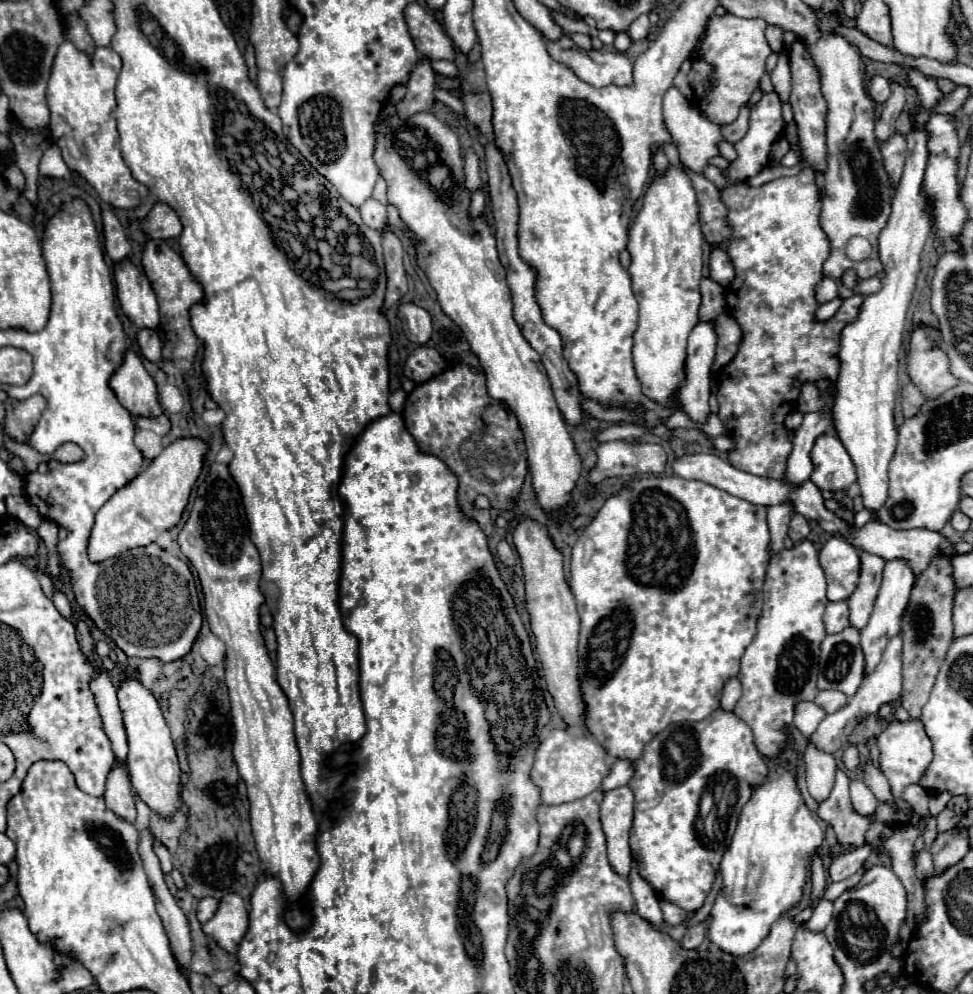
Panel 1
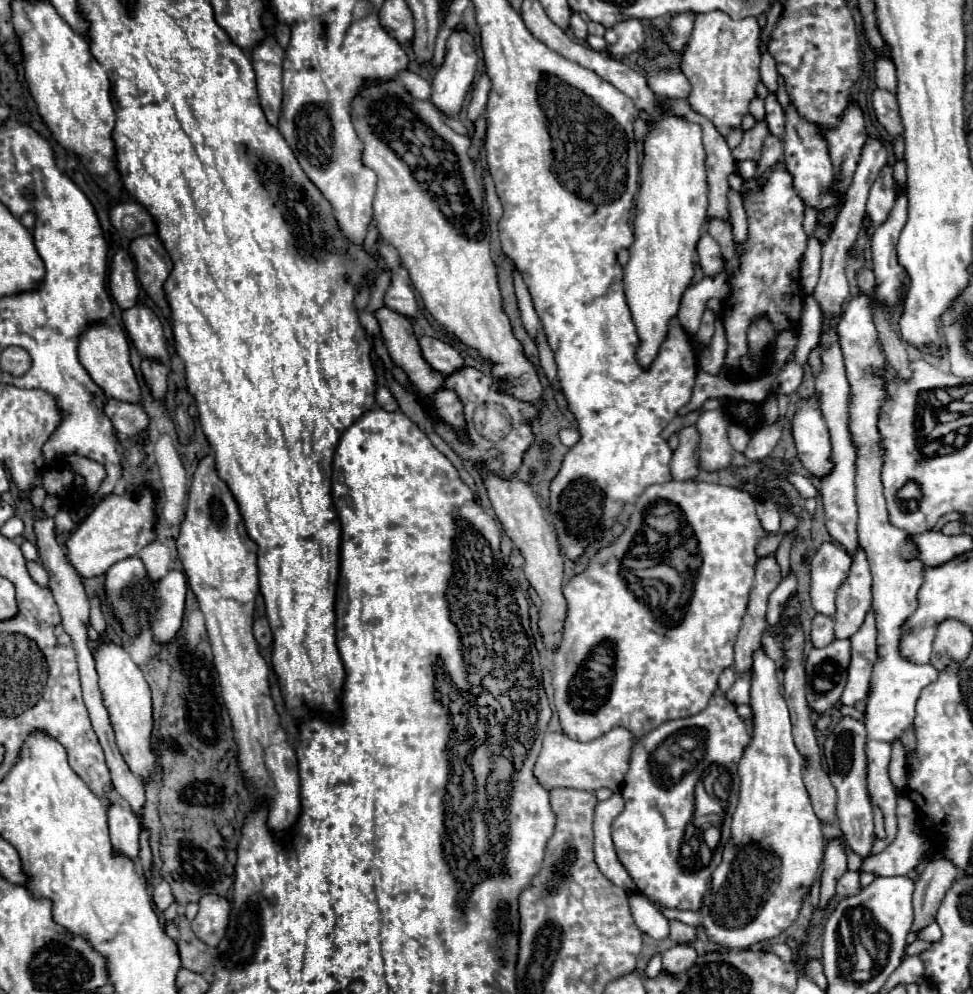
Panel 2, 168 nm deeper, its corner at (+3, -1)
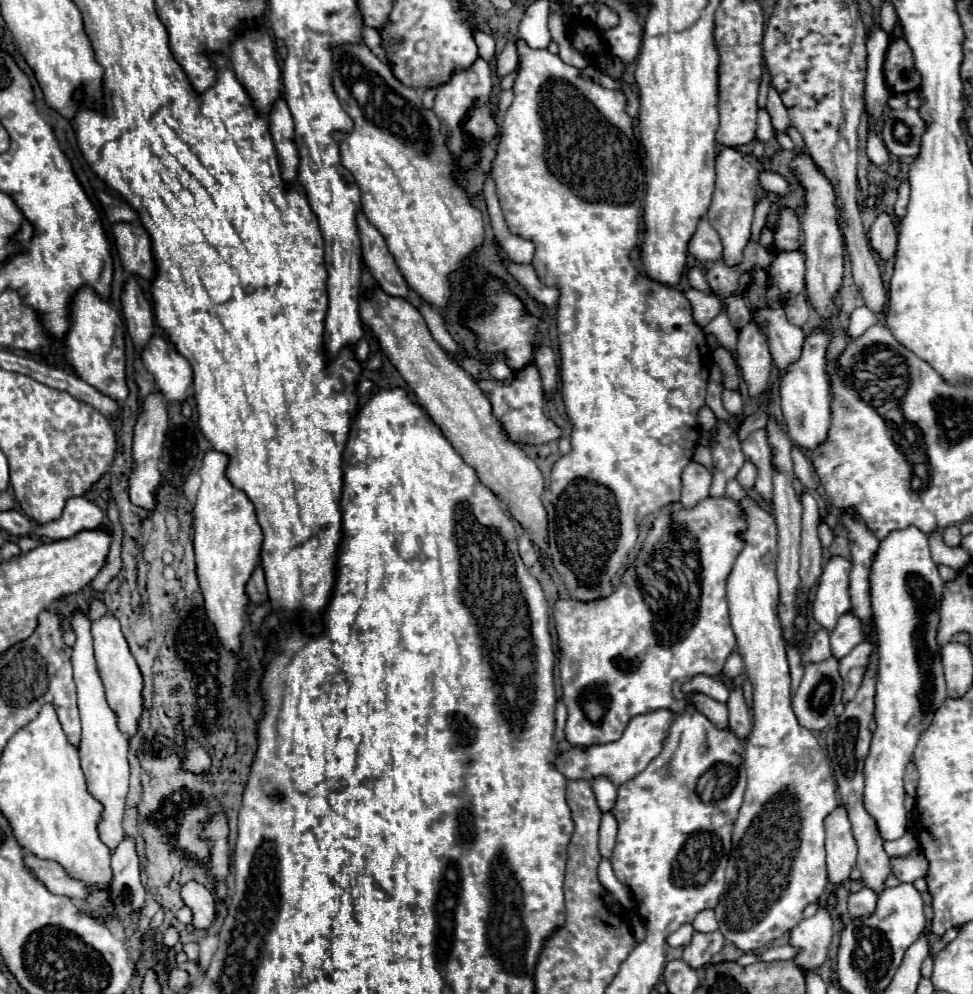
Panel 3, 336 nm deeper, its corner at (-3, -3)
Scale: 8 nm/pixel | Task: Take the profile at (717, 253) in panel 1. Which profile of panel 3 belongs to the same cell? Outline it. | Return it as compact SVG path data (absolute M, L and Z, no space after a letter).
M705 217L699 219L699 225L687 245L687 251L701 263L707 263L707 261L717 261L721 257L721 241L719 241L719 235L717 231L713 231L713 227L709 225L709 221Z

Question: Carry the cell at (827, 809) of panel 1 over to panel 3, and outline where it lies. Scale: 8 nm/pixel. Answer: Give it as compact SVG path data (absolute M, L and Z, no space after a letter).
M819 907L819 911L813 917L803 919L789 933L787 943L799 949L799 953L793 957L793 963L803 973L819 969L827 959L831 939L833 939L833 919L829 907Z

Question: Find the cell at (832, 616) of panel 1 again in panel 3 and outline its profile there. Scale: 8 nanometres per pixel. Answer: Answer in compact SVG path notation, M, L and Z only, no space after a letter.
M819 629L811 641L809 641L809 649L805 649L801 653L801 661L807 663L819 663L831 657L831 649L829 649L829 631L827 629Z

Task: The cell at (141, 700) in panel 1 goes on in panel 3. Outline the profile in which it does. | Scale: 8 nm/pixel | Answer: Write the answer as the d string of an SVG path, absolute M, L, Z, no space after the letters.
M107 613L105 617L97 619L91 623L91 635L93 635L93 649L95 649L95 661L99 667L99 675L101 681L105 685L105 693L107 693L107 701L109 707L113 709L113 713L117 715L117 723L119 729L125 735L135 735L137 731L137 721L141 717L141 691L143 691L143 679L141 679L141 671L129 651L129 645L121 633L119 621L115 619L115 615Z

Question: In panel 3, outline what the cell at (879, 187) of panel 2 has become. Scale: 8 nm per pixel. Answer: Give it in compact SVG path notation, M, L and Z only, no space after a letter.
M879 215L869 229L869 245L883 261L889 261L897 251L897 227L891 215Z

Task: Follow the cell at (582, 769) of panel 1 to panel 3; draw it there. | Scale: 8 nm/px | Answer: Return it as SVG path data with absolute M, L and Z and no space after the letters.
M657 709L657 711L645 713L645 715L637 715L627 723L619 741L607 743L607 745L593 745L587 749L577 749L577 747L569 749L561 757L557 757L557 761L555 761L557 769L569 781L575 781L575 779L593 781L595 777L605 775L615 785L621 785L621 783L633 779L633 775L641 773L649 765L649 761L661 753L663 741L669 735L669 727L671 727L673 719L675 719L675 713L669 709Z

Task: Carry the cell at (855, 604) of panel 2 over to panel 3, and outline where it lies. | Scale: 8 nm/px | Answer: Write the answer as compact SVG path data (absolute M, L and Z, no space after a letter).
M849 611L831 631L831 655L835 659L843 659L855 645L863 641L863 623Z

